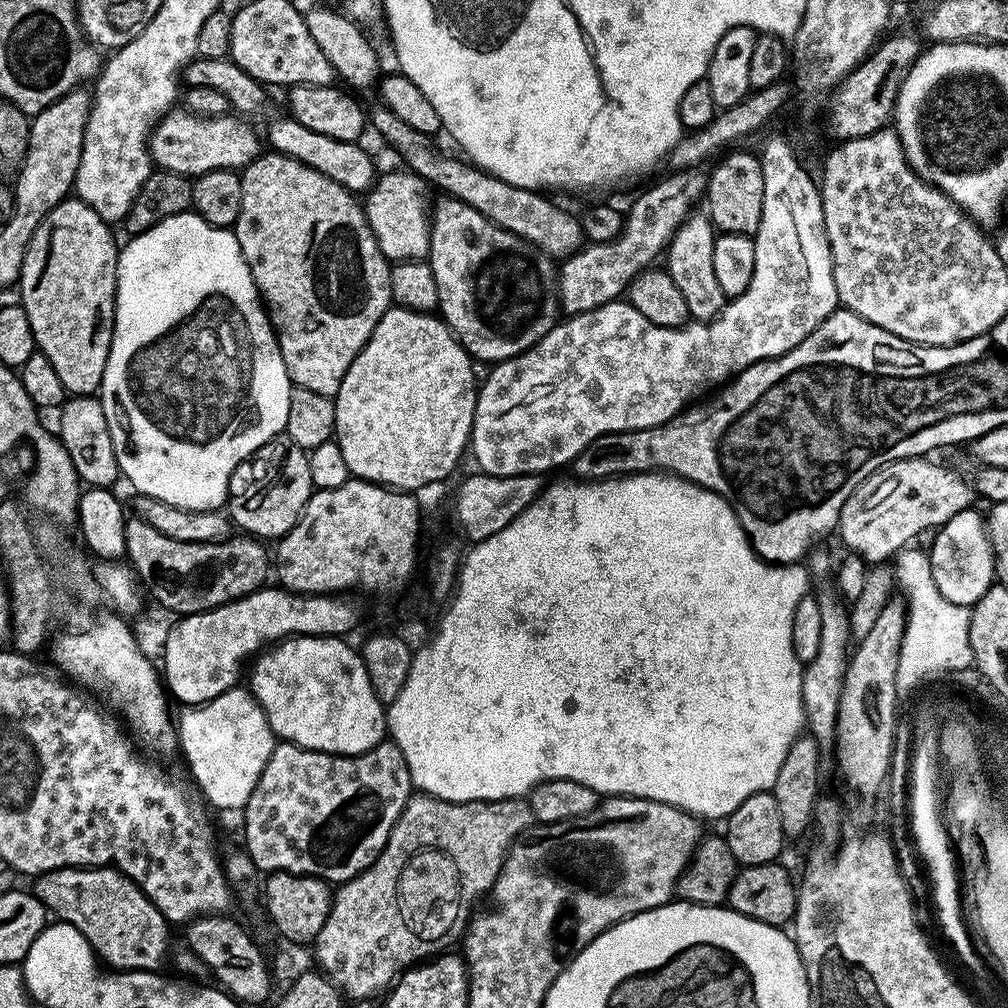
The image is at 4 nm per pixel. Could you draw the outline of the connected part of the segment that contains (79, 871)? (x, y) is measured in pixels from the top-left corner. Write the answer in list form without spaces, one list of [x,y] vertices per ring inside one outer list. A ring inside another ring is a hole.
[[[115,866],[103,868],[59,868],[35,877],[34,894],[57,921],[69,924],[78,929],[90,942],[97,957],[109,969],[121,972],[155,972],[163,969],[164,959],[168,956],[168,928],[170,921],[164,913],[154,906],[154,902]]]

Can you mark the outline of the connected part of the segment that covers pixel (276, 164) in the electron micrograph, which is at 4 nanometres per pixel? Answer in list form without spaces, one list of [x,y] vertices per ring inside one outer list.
[[[268,150],[257,156],[251,164],[243,169],[240,181],[242,182],[242,210],[238,210],[238,218],[234,225],[236,241],[242,250],[242,258],[246,258],[246,262],[250,266],[250,274],[254,278],[256,289],[260,291],[260,299],[267,311],[268,319],[272,321],[272,328],[276,332],[276,341],[282,354],[282,362],[286,362],[288,377],[292,379],[295,387],[314,390],[323,396],[335,397],[337,390],[342,386],[342,378],[346,374],[346,370],[350,370],[350,362],[354,362],[354,358],[358,358],[358,354],[366,346],[370,334],[374,334],[374,326],[378,326],[378,322],[388,313],[392,304],[390,261],[382,254],[376,236],[370,230],[368,220],[364,217],[361,201],[344,185],[326,178],[326,174],[318,174],[318,170],[314,170],[294,158]]]

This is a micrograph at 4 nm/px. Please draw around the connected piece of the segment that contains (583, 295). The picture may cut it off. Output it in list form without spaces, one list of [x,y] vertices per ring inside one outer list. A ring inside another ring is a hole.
[[[703,167],[673,171],[672,176],[648,188],[632,205],[626,208],[624,231],[608,243],[591,243],[561,261],[558,268],[557,288],[560,307],[565,315],[588,313],[619,299],[634,277],[651,269],[656,259],[665,255],[675,232],[690,216],[696,203],[705,199],[708,190],[708,172]]]

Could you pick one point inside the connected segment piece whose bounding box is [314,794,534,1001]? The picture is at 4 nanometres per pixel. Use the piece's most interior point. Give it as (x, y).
(363, 947)

